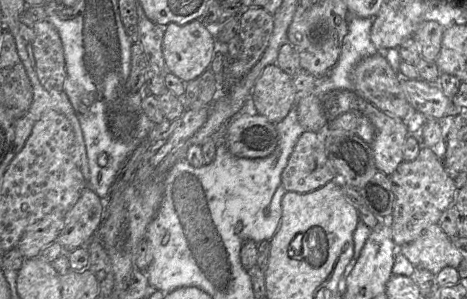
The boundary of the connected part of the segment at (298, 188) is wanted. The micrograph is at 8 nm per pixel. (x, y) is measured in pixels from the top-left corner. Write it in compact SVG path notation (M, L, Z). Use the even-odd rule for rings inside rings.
M303 132L282 172L283 187L291 192L308 193L335 177L336 171L327 157L322 134Z

